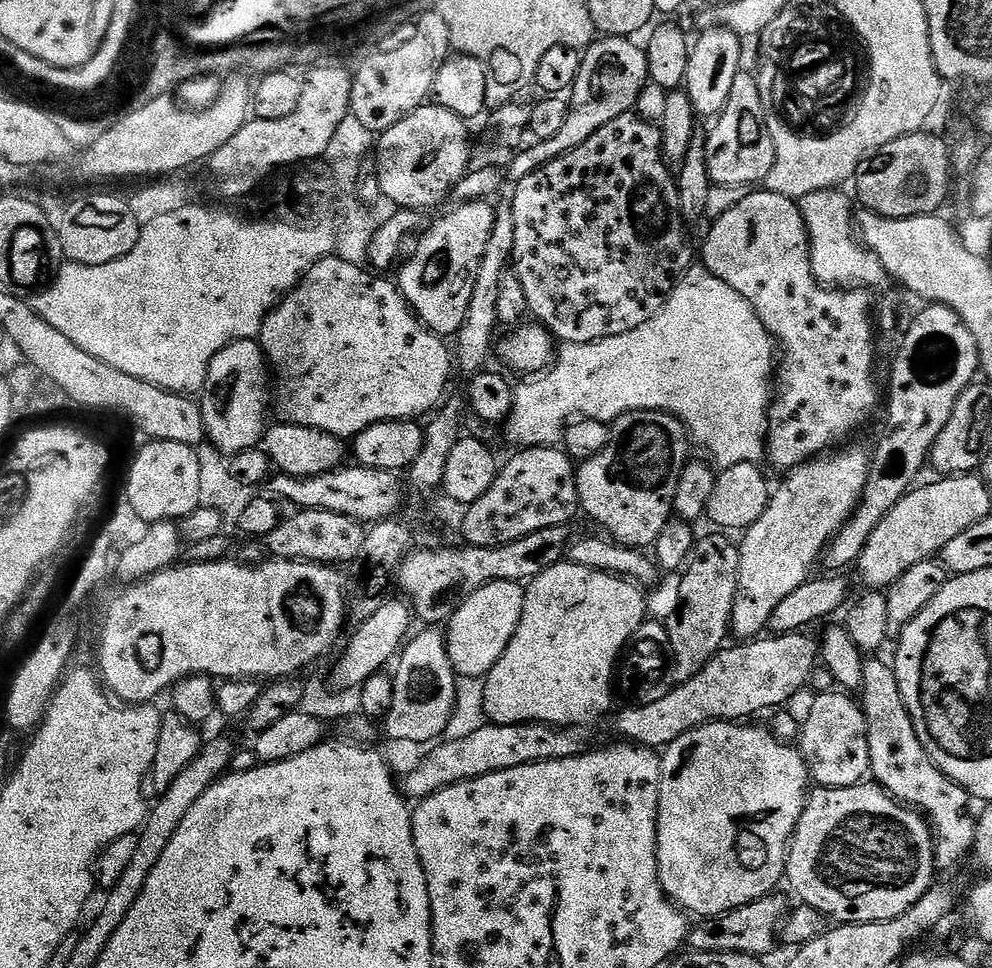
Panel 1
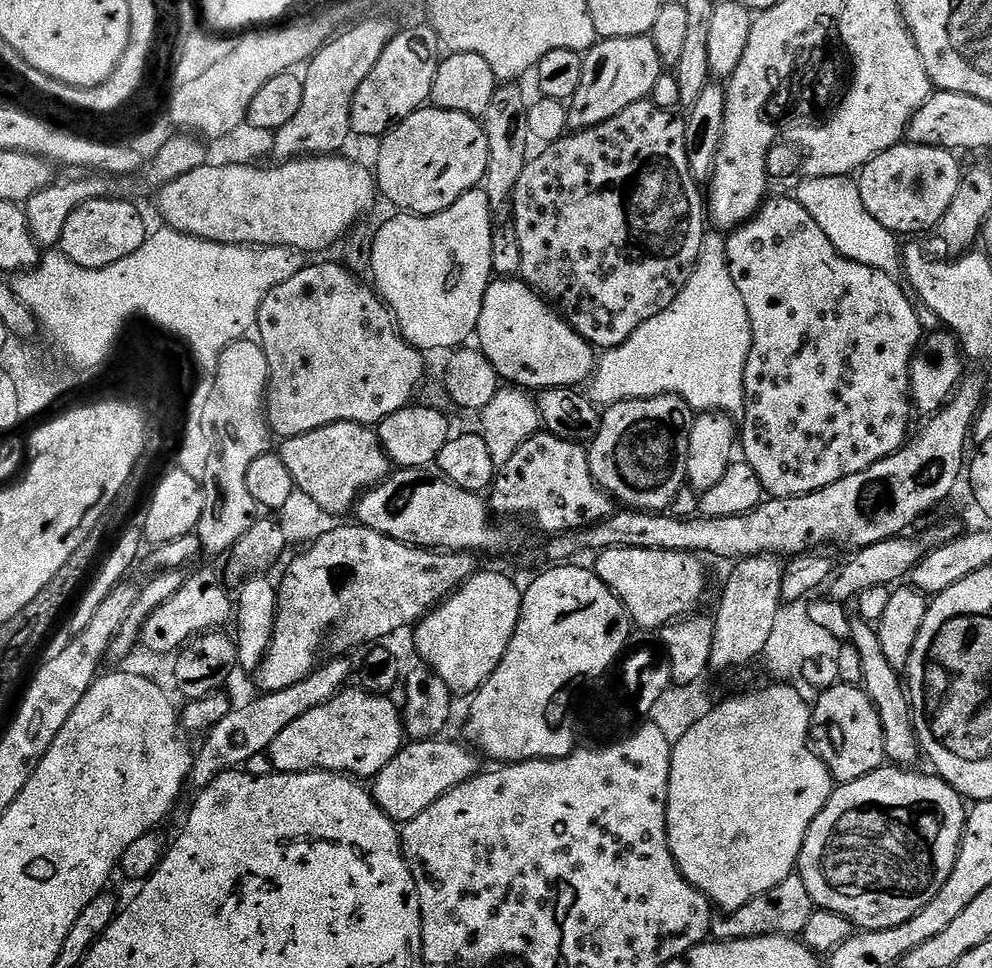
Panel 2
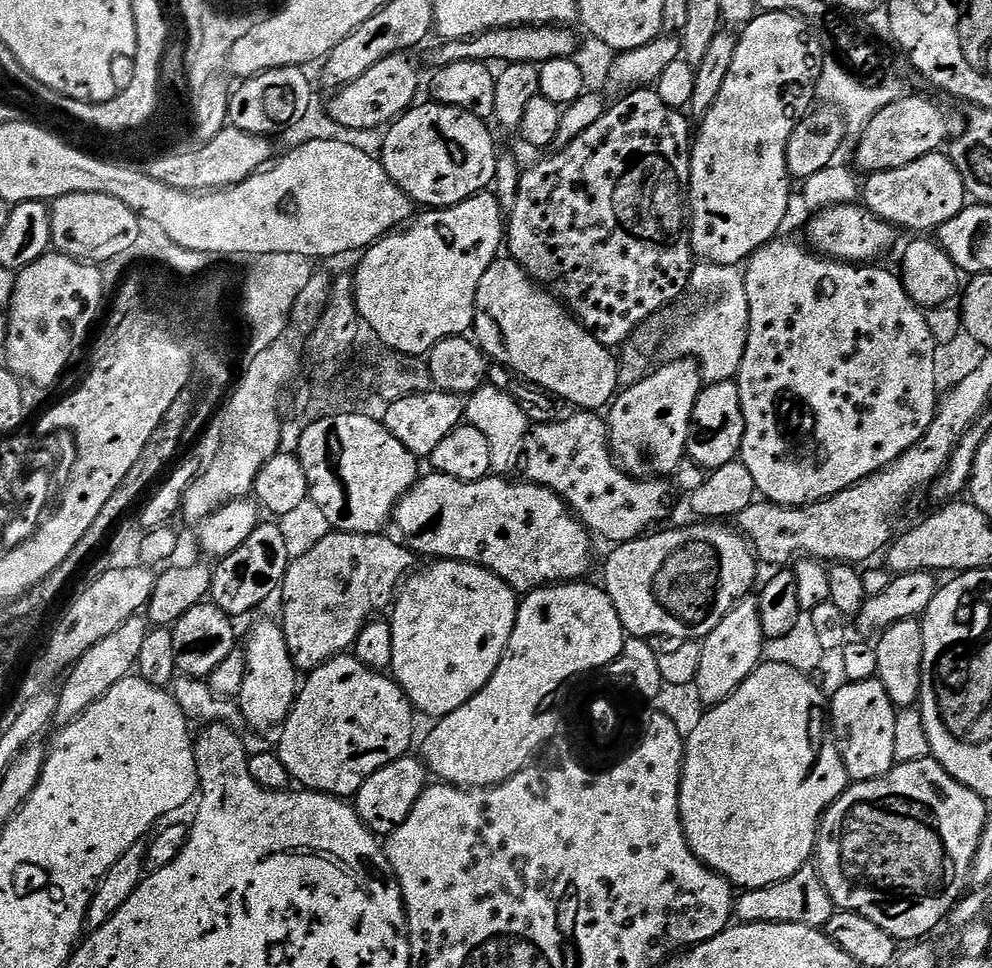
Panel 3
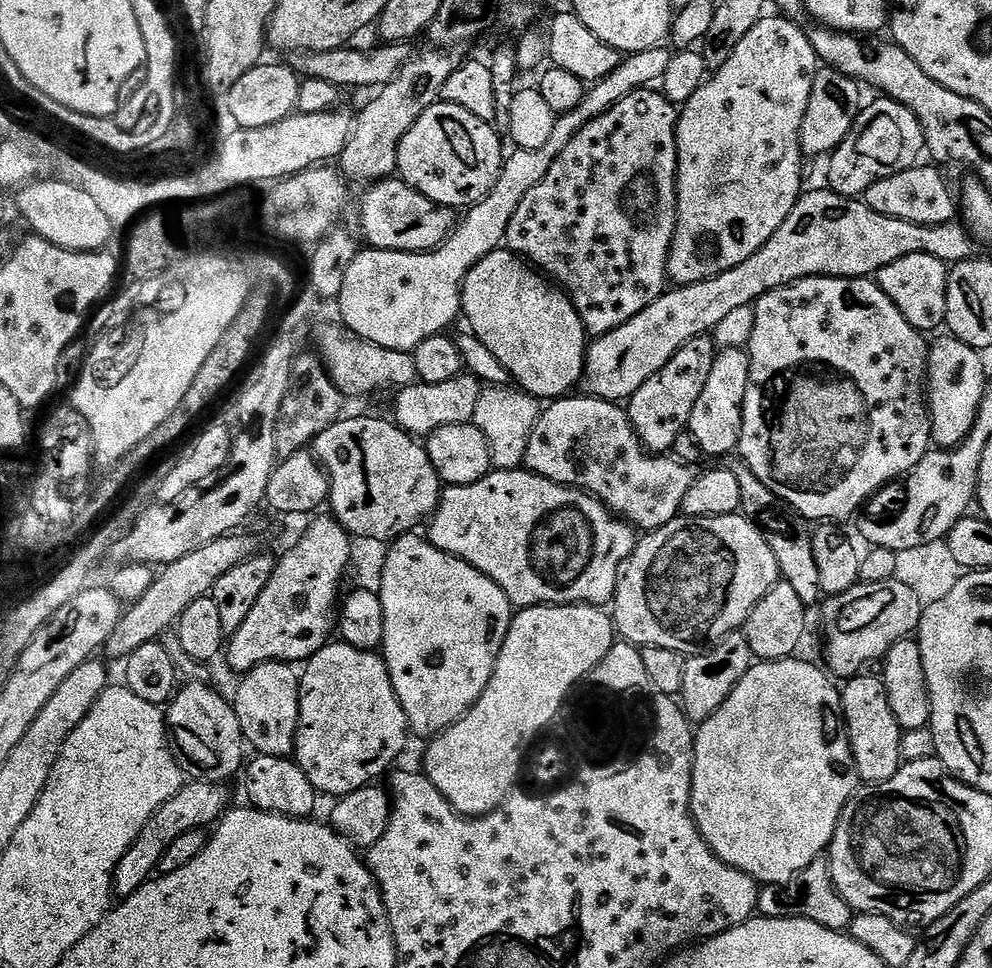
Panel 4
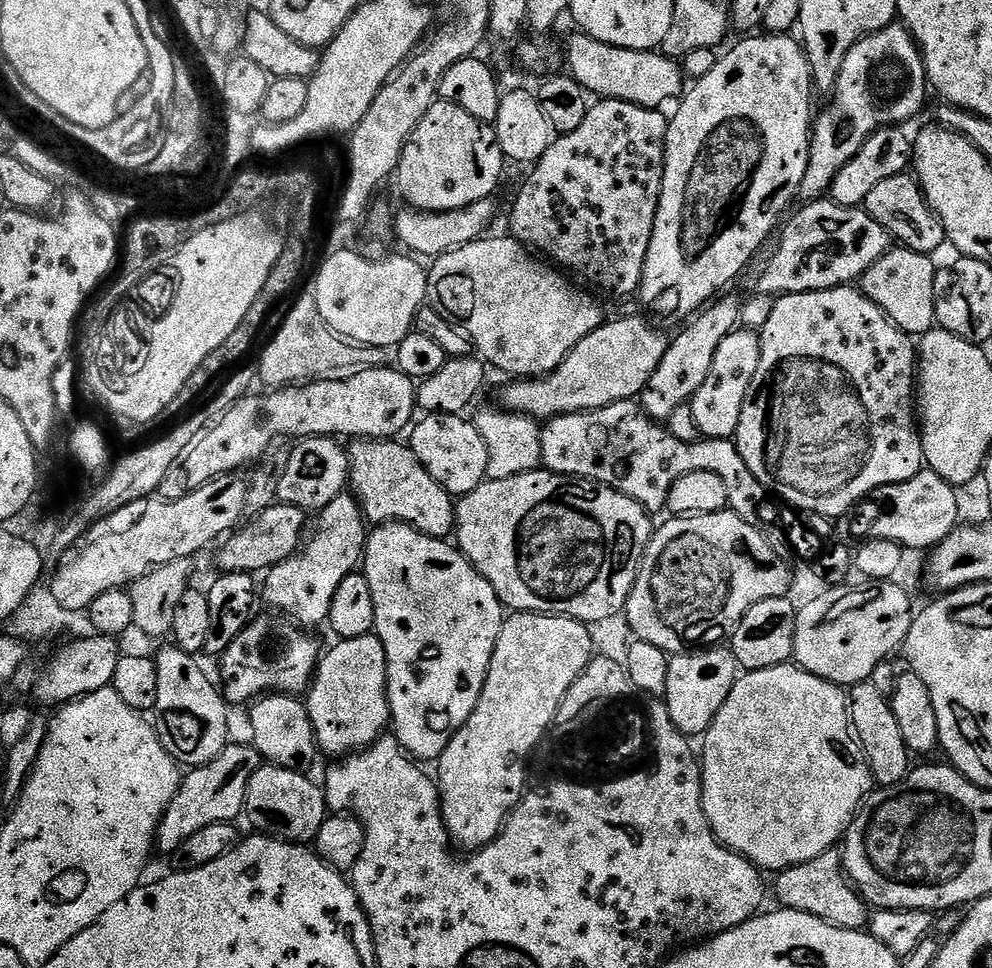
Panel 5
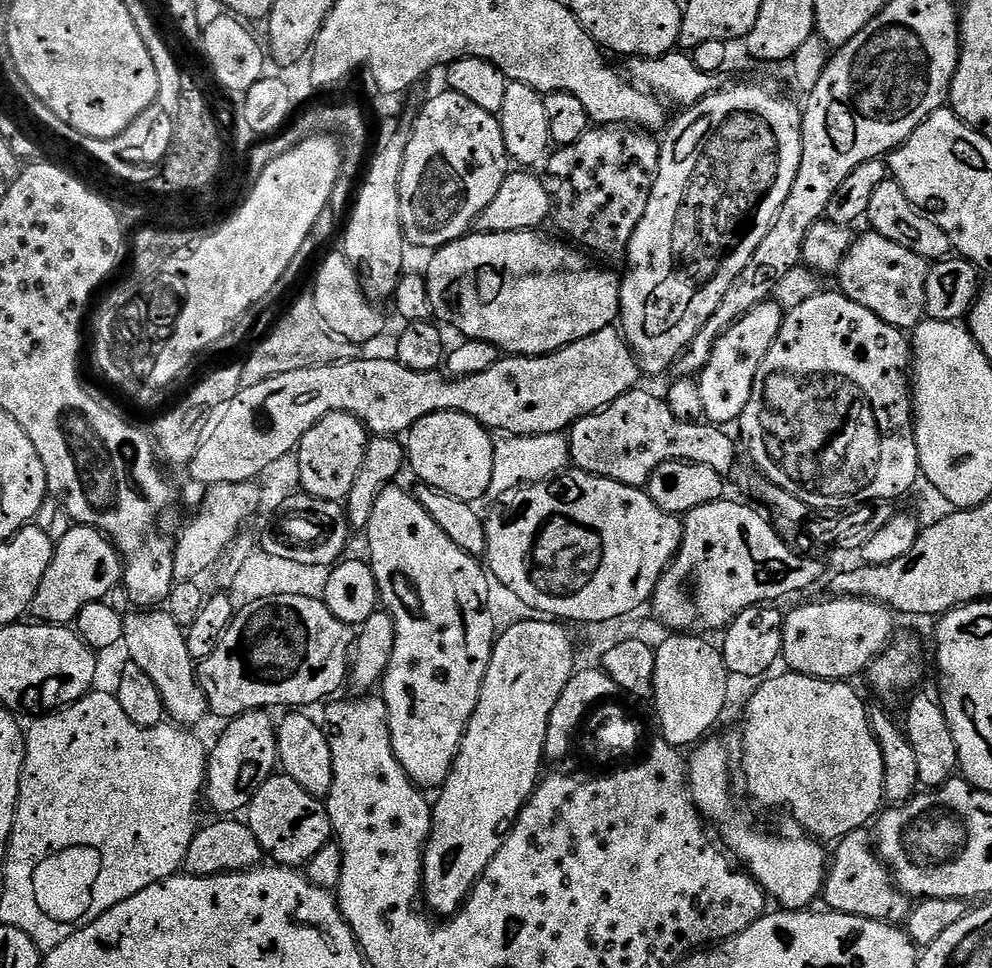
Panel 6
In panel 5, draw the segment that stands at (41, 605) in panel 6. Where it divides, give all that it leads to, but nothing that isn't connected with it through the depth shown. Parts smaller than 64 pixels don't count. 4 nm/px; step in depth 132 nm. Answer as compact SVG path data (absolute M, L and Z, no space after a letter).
M240 474L220 476L186 494L186 498L145 498L122 506L110 519L88 529L77 556L69 555L55 567L50 580L55 598L66 610L82 611L101 594L127 589L163 564L187 560L207 544L215 545L245 519L249 481L242 477Z

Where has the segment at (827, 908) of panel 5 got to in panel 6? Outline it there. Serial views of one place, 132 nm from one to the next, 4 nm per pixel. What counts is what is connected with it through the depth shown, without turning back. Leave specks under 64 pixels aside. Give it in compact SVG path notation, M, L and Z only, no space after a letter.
M859 828L843 836L835 848L836 853L833 851L830 856L828 877L824 880L822 900L828 903L825 905L833 912L870 918L883 924L903 925L911 915L914 904L880 859L873 833L868 828Z

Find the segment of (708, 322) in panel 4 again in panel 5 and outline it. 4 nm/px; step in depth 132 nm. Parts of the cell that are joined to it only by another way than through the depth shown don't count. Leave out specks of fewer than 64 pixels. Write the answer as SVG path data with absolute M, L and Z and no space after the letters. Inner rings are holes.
M830 198L800 207L804 208L783 221L778 232L780 241L756 280L755 291L761 296L776 298L789 292L821 292L851 285L893 247L892 237L863 207L842 206ZM636 316L611 320L582 338L550 375L516 378L508 382L500 392L499 403L509 412L521 412L524 416L547 422L553 416L589 412L614 402L636 400L650 382L650 374L658 370L658 362L662 362L662 354L666 354L670 340Z

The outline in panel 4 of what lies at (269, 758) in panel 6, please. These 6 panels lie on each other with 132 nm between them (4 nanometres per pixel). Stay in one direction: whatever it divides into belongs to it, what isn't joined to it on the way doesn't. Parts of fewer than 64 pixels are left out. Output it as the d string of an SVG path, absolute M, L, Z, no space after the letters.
M201 779L185 783L180 792L174 794L174 798L170 798L170 802L162 805L150 818L150 822L146 822L142 834L138 834L138 838L132 843L130 850L126 850L126 854L122 854L112 879L115 895L120 898L129 896L134 894L134 890L138 890L142 885L148 883L153 873L159 869L164 849L170 846L170 842L174 842L174 838L186 834L186 830L207 829L209 826L215 825L229 803L226 789L227 787L209 784L208 781Z

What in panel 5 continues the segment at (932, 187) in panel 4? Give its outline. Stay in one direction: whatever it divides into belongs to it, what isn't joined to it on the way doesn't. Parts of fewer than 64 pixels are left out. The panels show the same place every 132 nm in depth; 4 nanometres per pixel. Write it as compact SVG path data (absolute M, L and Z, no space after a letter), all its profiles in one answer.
M905 174L886 178L886 182L878 182L878 186L866 194L862 207L870 214L870 218L874 218L874 222L878 222L878 226L886 229L897 245L925 254L936 254L940 247L945 247L942 222L926 202L915 175Z

